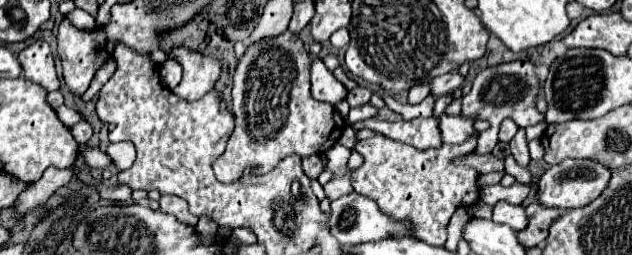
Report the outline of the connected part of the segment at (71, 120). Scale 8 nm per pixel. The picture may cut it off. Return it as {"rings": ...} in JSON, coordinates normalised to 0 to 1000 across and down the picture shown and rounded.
{"rings":[[[97,412],[97,420],[90,420],[87,435],[90,435],[93,467],[97,467],[106,498],[116,498],[119,482],[125,482],[125,475],[128,475],[128,443],[125,443],[125,435],[119,435],[119,427],[109,427],[106,412]]]}

